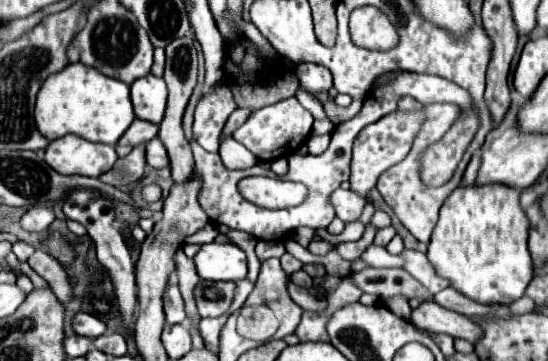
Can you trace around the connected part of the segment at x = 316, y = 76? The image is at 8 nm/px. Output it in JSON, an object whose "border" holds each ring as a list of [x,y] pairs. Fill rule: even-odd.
{"border":[[[298,64],[296,76],[298,76],[300,84],[310,92],[332,88],[332,74],[328,68],[320,66],[320,64]]]}

